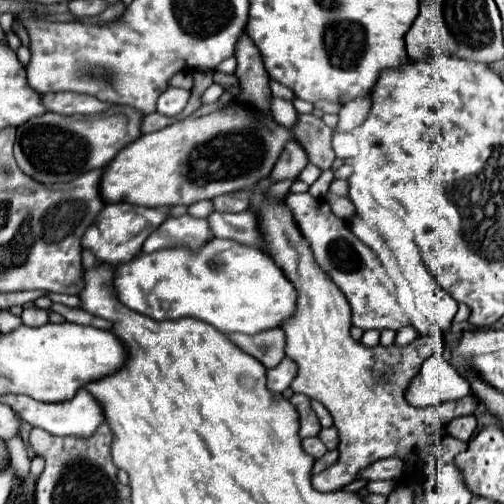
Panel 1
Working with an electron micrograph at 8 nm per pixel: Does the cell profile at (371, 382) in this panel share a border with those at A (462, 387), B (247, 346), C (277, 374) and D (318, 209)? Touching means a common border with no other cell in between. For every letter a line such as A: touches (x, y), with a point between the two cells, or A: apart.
A: touches (429, 405)
B: touches (284, 340)
C: touches (297, 368)
D: touches (316, 260)

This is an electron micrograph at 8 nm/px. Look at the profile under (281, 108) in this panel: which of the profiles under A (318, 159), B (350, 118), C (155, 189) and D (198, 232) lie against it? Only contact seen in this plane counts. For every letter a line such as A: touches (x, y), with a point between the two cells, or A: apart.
A: touches (295, 123)
B: apart
C: touches (284, 127)
D: apart

